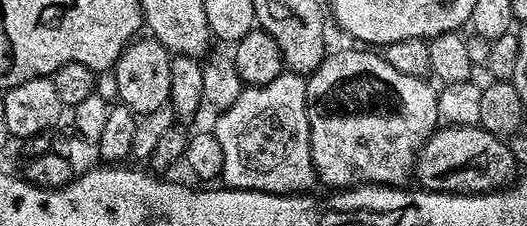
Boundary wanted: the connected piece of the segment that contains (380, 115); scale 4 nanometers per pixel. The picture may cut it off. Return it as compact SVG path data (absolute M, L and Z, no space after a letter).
M357 48L361 50L337 50L330 53L321 61L321 65L308 75L305 83L305 107L307 108L307 120L309 121L309 135L311 136L311 160L313 168L317 173L318 183L325 188L332 188L334 191L348 190L362 184L380 184L383 186L404 187L408 178L412 179L417 165L417 151L421 145L432 136L434 130L438 129L439 119L437 117L437 95L438 91L433 90L429 80L419 76L407 76L407 72L399 72L399 68L391 68L387 60L377 52L369 48Z

